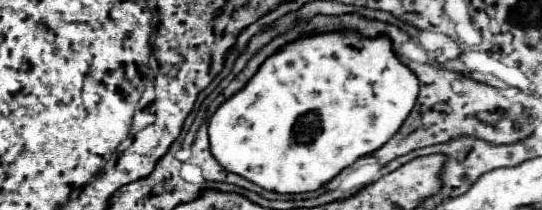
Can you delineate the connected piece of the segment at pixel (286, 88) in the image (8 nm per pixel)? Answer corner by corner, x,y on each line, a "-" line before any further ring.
345,29
345,31
331,31
331,33
313,33
307,35
307,39
295,39
287,45
283,45
275,55
267,57
257,73
245,83
241,91
237,91
233,97
229,97
225,103
219,105
215,115
209,119
209,141
211,141
211,153
223,165
227,171
237,173
259,187
267,191
279,191
279,193
305,193
323,187
327,181
331,181
337,173
341,173
345,167
353,165
359,157
373,153
375,149
383,147
403,125
407,115
411,113
419,93
419,79
415,79
415,73
399,61
399,57
393,51
393,43
385,35
377,37
365,37
357,31

